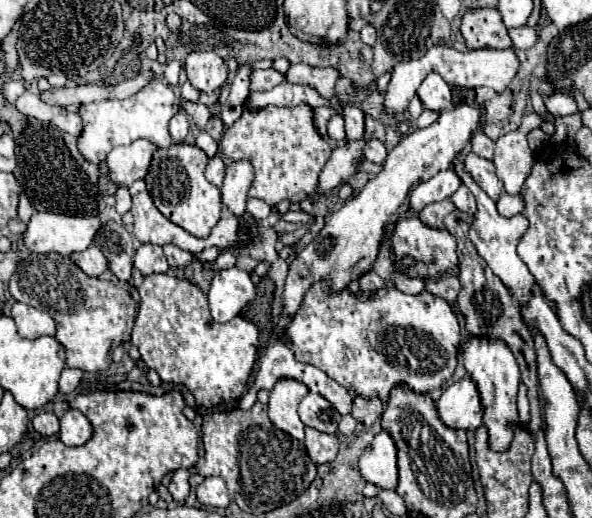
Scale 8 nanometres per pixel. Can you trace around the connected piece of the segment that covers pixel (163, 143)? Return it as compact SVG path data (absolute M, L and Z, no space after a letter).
M151 81L149 93L137 93L127 99L105 99L101 103L81 105L79 117L83 129L77 137L77 149L89 163L99 165L105 161L105 157L113 147L133 143L139 137L147 137L159 147L169 147L173 141L167 131L167 123L175 113L177 113L177 97L171 91L171 87L165 85L163 81Z

